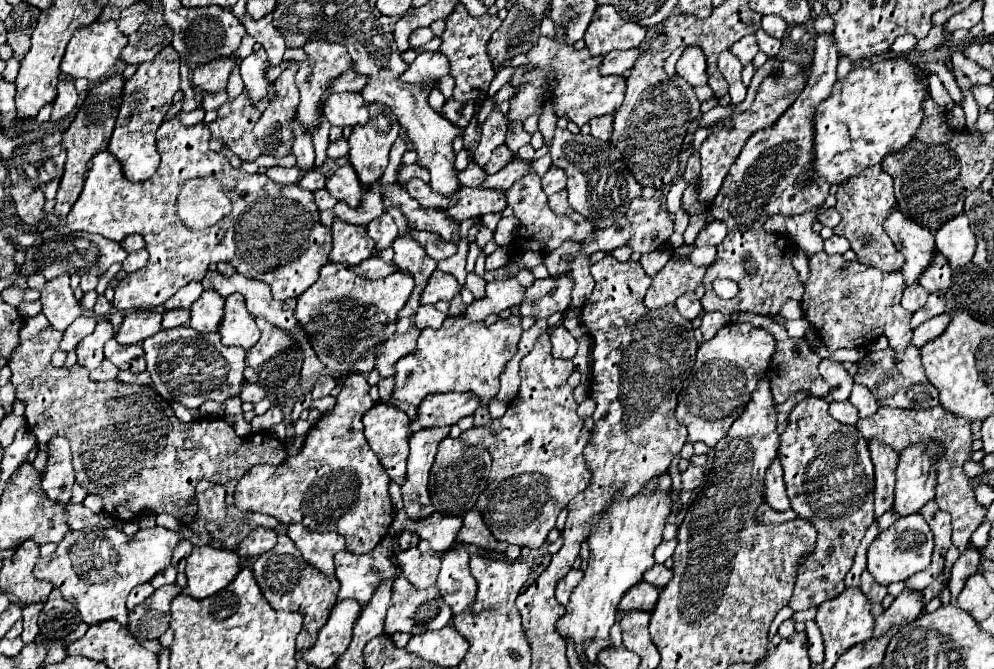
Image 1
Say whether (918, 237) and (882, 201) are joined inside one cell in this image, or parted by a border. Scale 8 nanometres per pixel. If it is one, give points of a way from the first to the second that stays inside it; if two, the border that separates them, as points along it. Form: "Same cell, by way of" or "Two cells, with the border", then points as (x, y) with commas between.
Two cells, with the border (896, 207), (884, 220), (883, 227), (886, 234), (892, 239), (894, 246), (905, 256), (904, 265), (900, 271)

